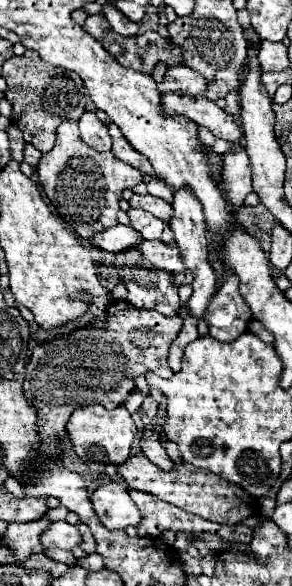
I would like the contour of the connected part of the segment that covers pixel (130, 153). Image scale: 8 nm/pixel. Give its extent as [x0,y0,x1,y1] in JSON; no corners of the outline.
[109,123,155,177]

